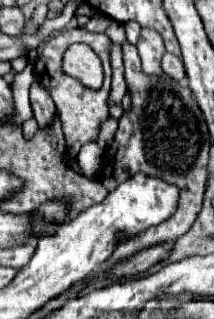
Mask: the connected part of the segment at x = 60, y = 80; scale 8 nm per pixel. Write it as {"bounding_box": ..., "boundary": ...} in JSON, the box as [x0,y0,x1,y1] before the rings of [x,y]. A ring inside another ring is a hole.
{"bounding_box":[34,26,112,158],"boundary":[[[80,26],[76,28],[70,28],[66,32],[60,32],[56,36],[52,36],[44,48],[42,48],[42,54],[36,58],[34,62],[34,76],[36,80],[46,86],[46,90],[52,94],[54,102],[56,102],[56,108],[58,108],[58,118],[62,122],[62,130],[64,130],[64,136],[66,136],[66,146],[68,146],[68,154],[74,158],[80,148],[88,142],[96,142],[98,138],[98,132],[100,132],[100,126],[102,122],[108,120],[108,104],[106,104],[106,98],[108,98],[108,92],[110,92],[110,78],[112,78],[112,66],[110,66],[110,38],[106,34],[96,34],[96,32],[88,32]],[[74,42],[84,42],[88,44],[102,60],[104,64],[104,84],[100,90],[88,90],[84,86],[80,86],[80,82],[76,82],[76,78],[68,78],[62,70],[62,56],[66,52],[66,48]]]}

